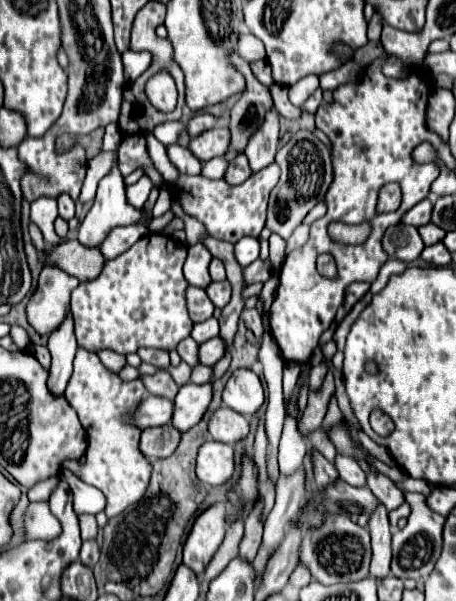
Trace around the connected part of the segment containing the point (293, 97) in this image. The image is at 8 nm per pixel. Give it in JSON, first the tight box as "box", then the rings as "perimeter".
{"box":[289,75,319,107],"perimeter":[[[307,75],[301,81],[297,81],[295,85],[289,87],[289,101],[297,107],[301,107],[305,103],[305,99],[319,87],[319,75]]]}

